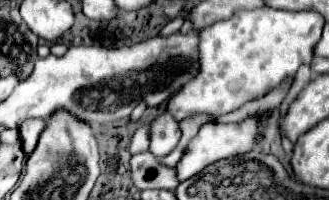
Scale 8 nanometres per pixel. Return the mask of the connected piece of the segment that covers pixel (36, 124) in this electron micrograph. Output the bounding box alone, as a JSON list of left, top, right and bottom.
[19,119,45,155]

